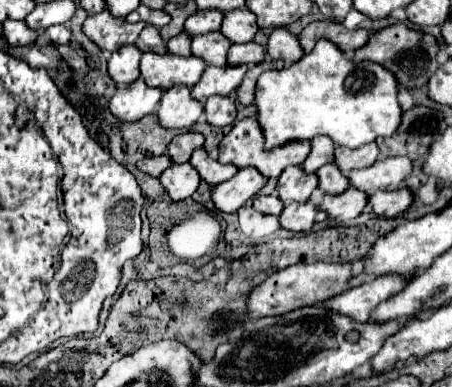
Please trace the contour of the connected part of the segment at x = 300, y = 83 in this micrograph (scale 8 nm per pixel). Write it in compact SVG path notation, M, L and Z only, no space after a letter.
M319 40L315 50L305 54L299 62L283 68L283 70L267 70L257 80L257 118L263 126L265 146L273 148L291 140L311 140L313 136L327 134L339 146L359 148L363 144L375 142L379 136L393 136L401 126L401 104L399 104L399 82L397 78L377 62L363 62L355 66L343 50L331 40Z

